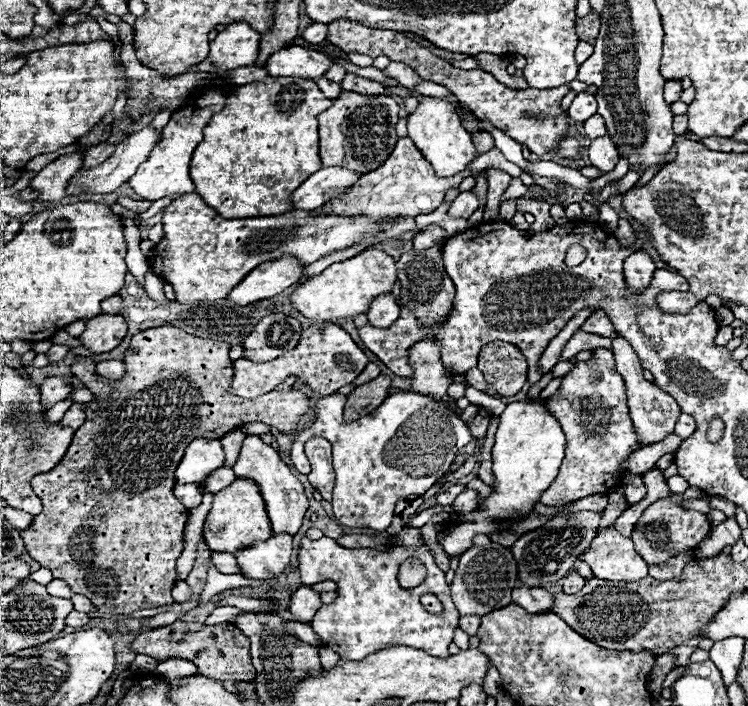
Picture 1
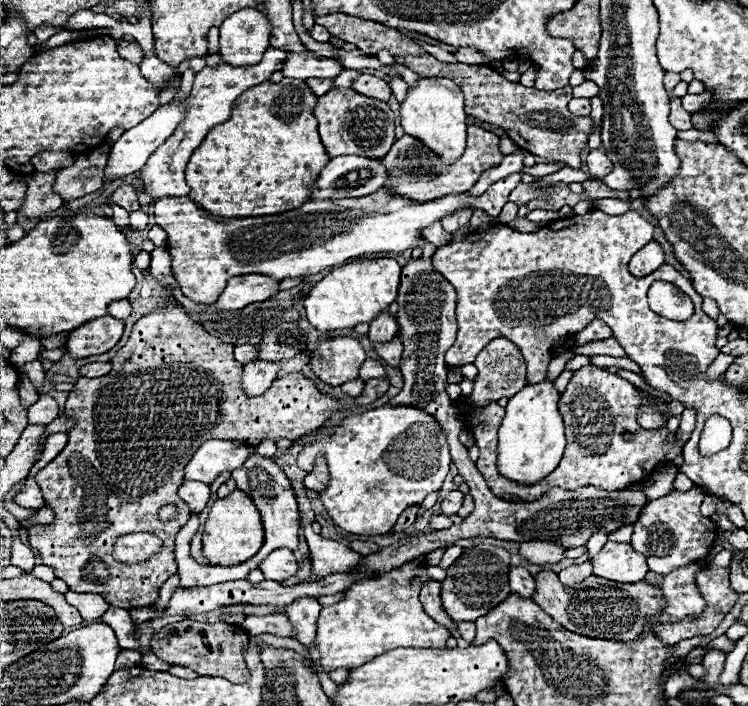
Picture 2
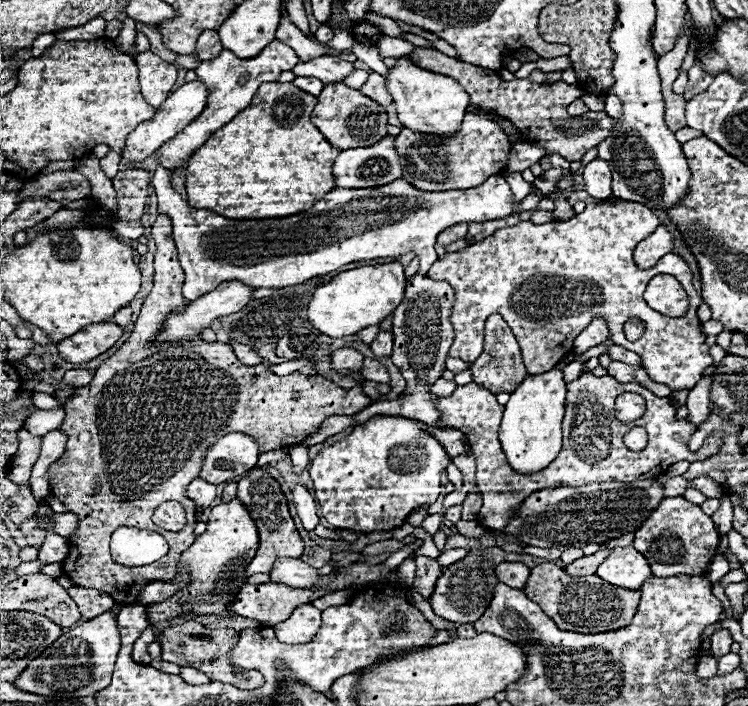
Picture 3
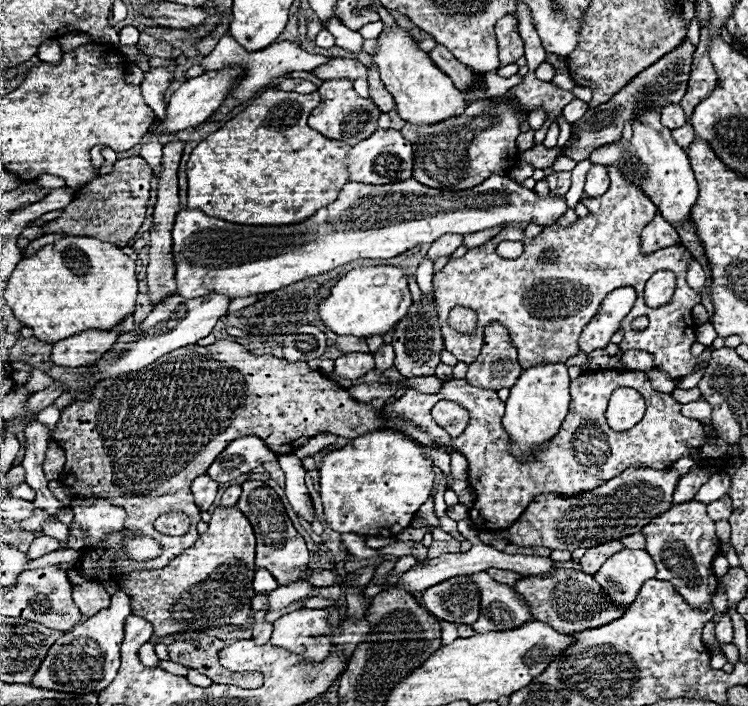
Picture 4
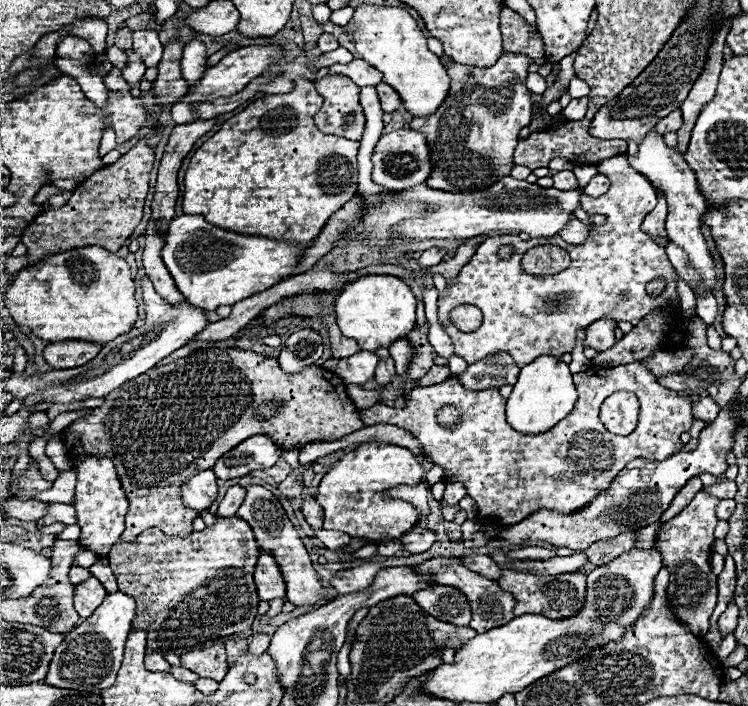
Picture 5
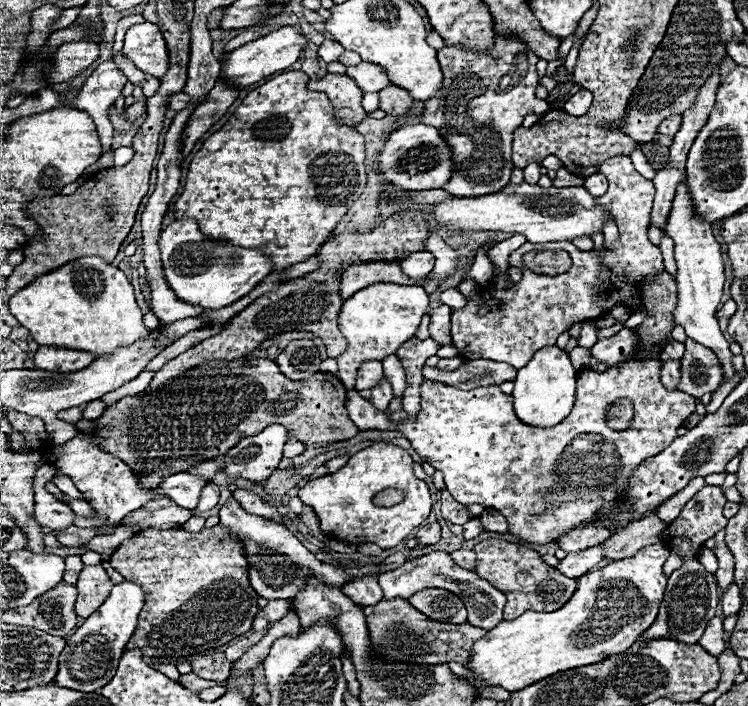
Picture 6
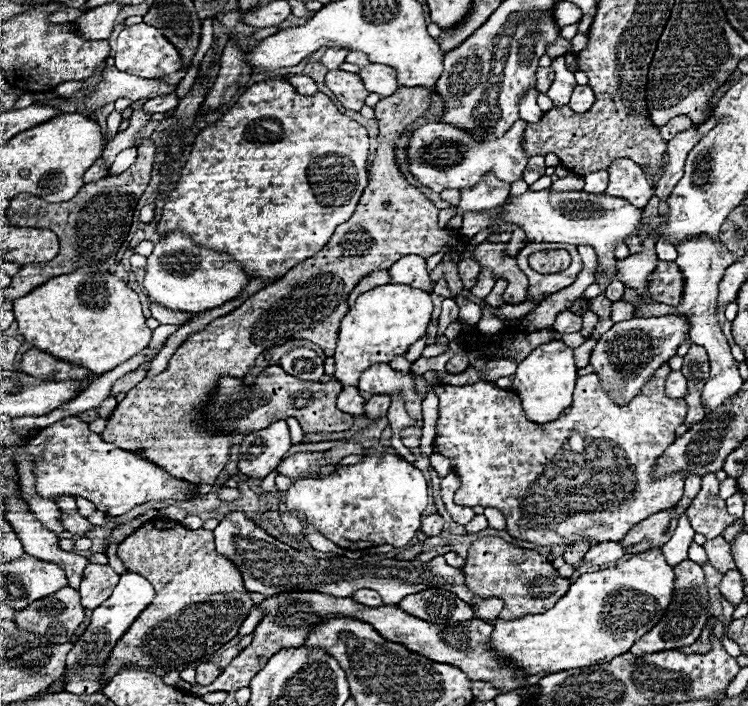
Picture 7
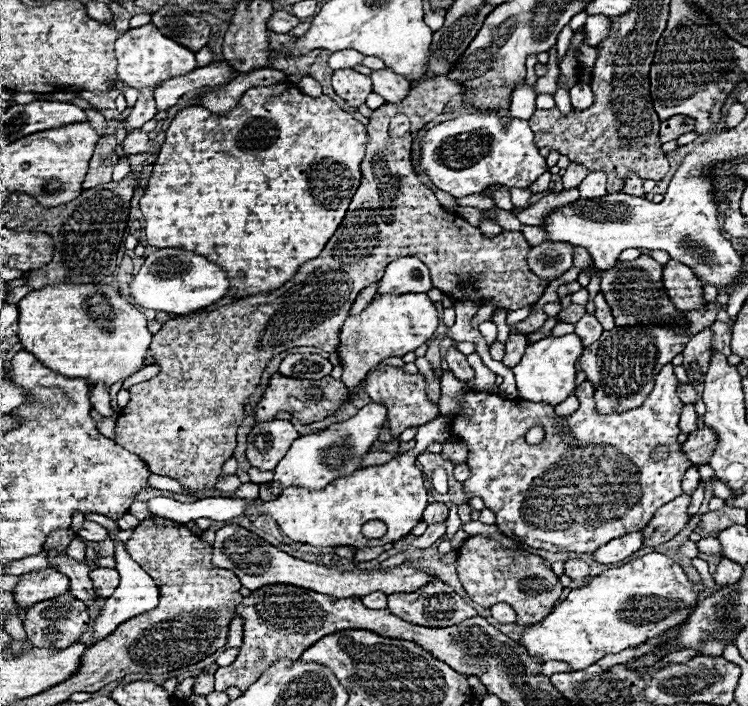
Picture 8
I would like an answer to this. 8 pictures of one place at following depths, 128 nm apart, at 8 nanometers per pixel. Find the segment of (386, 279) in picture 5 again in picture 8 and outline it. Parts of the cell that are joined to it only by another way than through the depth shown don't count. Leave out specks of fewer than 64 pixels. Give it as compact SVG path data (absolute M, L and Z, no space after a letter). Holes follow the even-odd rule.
M384 294L374 298L368 308L358 316L348 316L340 332L338 356L344 366L342 382L350 388L362 382L378 362L398 356L402 358L408 352L414 352L422 344L428 344L438 328L438 312L432 300L426 294Z

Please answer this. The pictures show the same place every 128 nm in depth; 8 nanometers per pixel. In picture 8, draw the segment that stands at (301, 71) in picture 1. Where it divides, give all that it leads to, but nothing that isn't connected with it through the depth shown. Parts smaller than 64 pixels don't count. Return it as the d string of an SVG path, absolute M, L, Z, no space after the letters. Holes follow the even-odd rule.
M390 68L376 70L376 72L370 74L370 78L372 78L372 84L374 84L374 92L384 96L386 102L390 102L390 104L402 102L412 88L408 78L394 74Z

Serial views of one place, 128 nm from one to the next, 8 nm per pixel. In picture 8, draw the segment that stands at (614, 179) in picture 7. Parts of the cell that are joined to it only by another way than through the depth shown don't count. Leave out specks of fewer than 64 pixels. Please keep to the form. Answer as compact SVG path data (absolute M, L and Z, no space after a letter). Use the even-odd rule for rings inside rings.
M630 174L630 178L626 178L626 186L624 186L626 194L634 194L634 196L644 196L642 190L642 180L636 174Z

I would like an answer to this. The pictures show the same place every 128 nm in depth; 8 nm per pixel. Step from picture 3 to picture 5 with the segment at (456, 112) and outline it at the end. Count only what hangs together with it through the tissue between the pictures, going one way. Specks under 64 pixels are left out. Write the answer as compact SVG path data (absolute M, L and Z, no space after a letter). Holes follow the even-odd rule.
M360 4L344 28L344 34L354 42L360 58L384 74L382 82L390 84L400 94L408 112L426 116L442 104L442 98L446 98L450 90L450 76L440 58L428 50L426 36L418 22L404 8ZM530 74L530 78L526 78L526 86L528 86L528 90L530 90L532 94L536 94L536 96L544 94L544 90L548 88L546 80L544 80L540 74Z

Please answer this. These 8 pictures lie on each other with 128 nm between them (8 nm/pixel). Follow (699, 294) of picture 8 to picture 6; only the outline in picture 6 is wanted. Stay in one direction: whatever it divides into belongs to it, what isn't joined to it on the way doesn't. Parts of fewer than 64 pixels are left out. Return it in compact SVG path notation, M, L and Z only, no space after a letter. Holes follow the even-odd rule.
M666 270L658 272L650 282L644 282L640 288L642 294L642 302L648 308L648 322L642 322L636 328L636 332L641 344L637 353L639 358L650 357L651 359L659 359L659 351L653 345L658 345L664 340L671 337L671 332L675 327L673 319L674 306L676 306L676 280L672 274L668 274Z

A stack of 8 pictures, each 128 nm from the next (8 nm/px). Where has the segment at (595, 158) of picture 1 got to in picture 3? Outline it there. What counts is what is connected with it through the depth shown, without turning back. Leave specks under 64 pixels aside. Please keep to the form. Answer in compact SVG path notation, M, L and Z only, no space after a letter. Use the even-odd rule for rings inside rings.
M592 160L590 164L584 166L584 190L598 200L610 198L612 196L612 176L610 176L610 168L606 160Z

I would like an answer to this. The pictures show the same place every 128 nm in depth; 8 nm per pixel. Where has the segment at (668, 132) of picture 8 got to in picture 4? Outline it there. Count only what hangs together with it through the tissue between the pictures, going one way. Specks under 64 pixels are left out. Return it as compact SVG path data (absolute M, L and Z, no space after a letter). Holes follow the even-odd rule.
M670 104L662 110L662 124L670 130L686 124L686 116L684 116L684 110L680 108L680 104Z

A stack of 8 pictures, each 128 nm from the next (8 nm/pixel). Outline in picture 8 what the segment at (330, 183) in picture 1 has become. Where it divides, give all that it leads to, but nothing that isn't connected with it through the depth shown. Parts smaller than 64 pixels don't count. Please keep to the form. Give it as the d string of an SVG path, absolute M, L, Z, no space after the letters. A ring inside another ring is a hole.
M464 112L458 118L446 120L426 132L420 148L420 168L440 190L454 198L478 194L492 184L528 188L548 172L546 158L540 156L534 144L534 132L528 120L498 116L494 112Z

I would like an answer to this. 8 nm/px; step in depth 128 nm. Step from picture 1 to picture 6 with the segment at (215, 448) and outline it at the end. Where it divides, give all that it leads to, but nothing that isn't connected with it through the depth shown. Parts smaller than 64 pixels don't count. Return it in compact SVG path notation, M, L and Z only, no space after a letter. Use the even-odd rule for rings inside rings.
M272 424L256 436L242 438L224 456L226 474L242 476L250 482L264 482L282 460L286 434L288 432L282 424Z

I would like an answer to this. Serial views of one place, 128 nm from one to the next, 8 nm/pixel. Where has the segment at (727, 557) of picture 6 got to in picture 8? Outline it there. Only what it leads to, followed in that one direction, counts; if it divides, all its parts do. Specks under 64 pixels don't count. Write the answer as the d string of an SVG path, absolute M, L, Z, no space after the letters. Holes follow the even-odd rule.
M712 536L698 540L698 542L696 542L696 546L698 546L698 550L700 550L700 552L704 552L704 554L722 556L722 554L720 554L722 550L720 550L720 544L718 544L718 540L716 540L716 538L712 538Z

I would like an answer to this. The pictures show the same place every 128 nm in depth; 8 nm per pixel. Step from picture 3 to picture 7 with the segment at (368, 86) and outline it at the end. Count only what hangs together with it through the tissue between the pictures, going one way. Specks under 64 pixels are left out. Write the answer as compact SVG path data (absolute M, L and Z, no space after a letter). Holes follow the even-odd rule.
M402 86L394 98L382 98L374 106L380 130L378 148L370 162L368 186L362 192L352 218L336 228L326 248L314 258L294 266L284 278L262 288L236 310L210 322L204 330L190 334L176 348L164 372L154 378L144 378L116 406L108 418L106 430L100 434L106 442L142 454L142 458L154 462L164 472L174 474L174 478L192 484L214 484L232 454L232 434L208 426L204 414L218 380L224 374L244 378L264 350L280 346L286 340L310 340L318 344L326 356L332 356L340 322L350 310L346 302L348 294L364 276L388 270L404 254L428 258L448 246L442 262L452 260L458 266L464 252L470 252L474 260L486 260L478 262L480 268L488 268L496 280L504 278L508 282L504 292L506 304L522 304L528 298L528 278L518 268L516 256L506 254L506 244L482 242L472 248L470 240L458 234L458 230L440 228L434 202L418 188L410 186L398 168L394 144L414 120L426 114L430 96L434 94L434 86Z

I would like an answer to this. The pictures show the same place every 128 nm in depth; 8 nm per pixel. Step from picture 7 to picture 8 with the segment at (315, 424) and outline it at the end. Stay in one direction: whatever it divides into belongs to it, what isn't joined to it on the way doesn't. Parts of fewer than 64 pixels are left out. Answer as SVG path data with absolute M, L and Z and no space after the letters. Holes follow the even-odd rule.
M274 374L262 400L256 404L254 414L256 414L258 422L266 422L266 420L274 418L280 410L284 410L284 412L290 412L294 418L298 418L302 424L312 424L312 422L320 422L326 416L334 414L338 410L338 406L344 402L344 398L346 398L344 394L348 394L348 388L332 376L320 378L320 380L296 380L296 378L286 378L286 376Z

